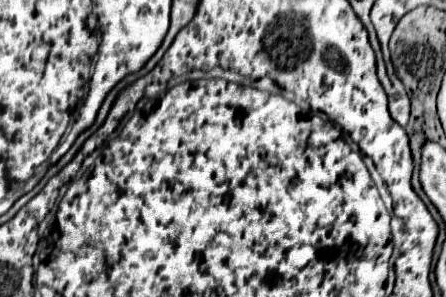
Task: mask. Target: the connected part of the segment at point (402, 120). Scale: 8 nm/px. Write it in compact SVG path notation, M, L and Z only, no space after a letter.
M384 82L384 90L388 94L390 116L404 128L410 114L410 100L408 100L406 90L402 88L402 84L392 84L392 82Z

